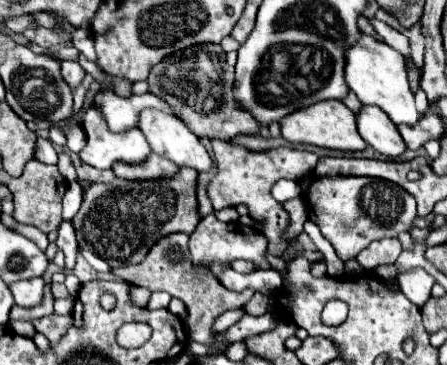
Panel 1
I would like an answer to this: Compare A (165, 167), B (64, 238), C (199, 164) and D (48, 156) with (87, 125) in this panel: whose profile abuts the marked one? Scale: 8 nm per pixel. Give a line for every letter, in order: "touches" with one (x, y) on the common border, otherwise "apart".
A: touches (131, 163)
B: apart
C: touches (145, 138)
D: apart

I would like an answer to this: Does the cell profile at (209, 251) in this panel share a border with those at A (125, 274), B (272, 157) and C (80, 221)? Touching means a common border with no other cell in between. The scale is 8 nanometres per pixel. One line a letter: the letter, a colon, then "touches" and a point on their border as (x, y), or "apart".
A: touches (191, 258)
B: touches (266, 238)
C: touches (195, 227)

